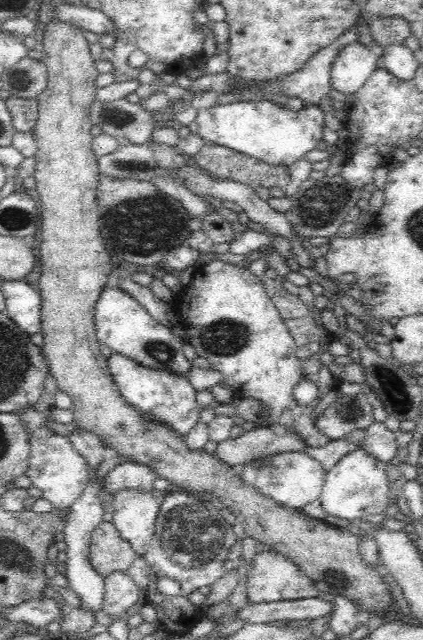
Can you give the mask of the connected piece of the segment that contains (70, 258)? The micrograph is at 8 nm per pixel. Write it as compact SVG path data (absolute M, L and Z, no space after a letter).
M55 16L51 18L51 20L44 18L43 22L45 28L43 30L43 39L39 48L42 51L40 60L43 64L45 64L48 70L48 82L47 86L45 86L45 90L43 90L39 96L36 96L38 114L35 128L32 130L38 147L37 153L35 153L34 156L36 158L36 167L33 176L36 180L37 193L35 194L35 197L38 201L41 220L41 227L39 230L39 232L41 232L41 245L39 247L39 254L41 254L40 264L43 266L43 270L41 270L41 278L39 278L39 287L37 289L42 300L41 334L43 334L45 340L42 354L45 361L47 361L47 365L49 365L50 374L53 375L57 381L57 387L59 388L58 390L68 394L69 397L71 397L71 401L73 401L73 407L75 408L72 408L72 411L75 414L75 425L86 432L93 433L95 437L100 438L101 442L108 448L111 454L123 456L125 461L151 467L157 479L161 478L169 481L171 490L179 493L187 493L189 496L203 499L210 499L212 498L212 495L215 497L215 499L219 499L223 506L225 506L225 508L229 509L232 514L235 515L238 527L243 528L247 537L255 540L261 549L273 549L277 551L277 553L286 556L291 562L293 562L293 564L296 564L313 582L317 584L320 592L327 592L327 594L332 594L334 597L344 596L345 598L352 600L354 603L360 602L363 610L368 611L370 614L373 614L374 610L383 610L383 608L390 606L393 613L388 617L388 619L399 618L401 619L401 622L404 621L397 611L397 607L394 603L393 597L391 596L391 592L385 583L383 573L380 573L379 570L373 567L365 565L363 559L361 559L361 555L359 554L358 550L360 543L359 536L351 533L351 531L347 530L346 528L338 528L321 519L311 517L303 509L294 509L281 506L271 498L261 494L261 492L257 492L253 488L246 486L241 479L238 467L229 466L226 462L220 460L215 453L207 453L207 451L204 449L191 450L188 447L187 441L184 439L183 434L175 433L175 431L173 431L173 429L167 425L161 425L160 423L151 421L151 419L149 419L145 413L141 413L141 410L135 409L135 407L131 407L129 403L125 402L123 395L119 393L119 389L117 389L117 385L115 385L115 381L113 381L111 371L109 371L108 358L101 353L101 343L99 343L99 339L97 339L97 332L94 323L94 308L96 302L98 301L101 291L106 287L105 283L107 282L107 276L113 272L113 268L115 267L113 266L113 260L111 260L111 255L108 253L108 249L104 245L104 240L102 239L100 233L100 222L98 221L98 202L96 201L96 188L100 174L98 169L98 158L92 150L92 141L94 140L94 137L91 135L91 127L93 124L90 119L90 108L91 105L97 101L96 94L98 87L95 81L97 80L97 76L100 74L96 67L97 57L91 53L90 43L85 38L85 30L80 26L77 26L68 20L56 18Z

